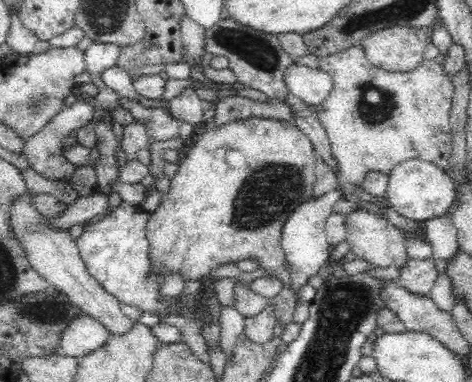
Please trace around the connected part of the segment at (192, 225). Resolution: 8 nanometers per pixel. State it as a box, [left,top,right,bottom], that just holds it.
[145,118,317,328]

